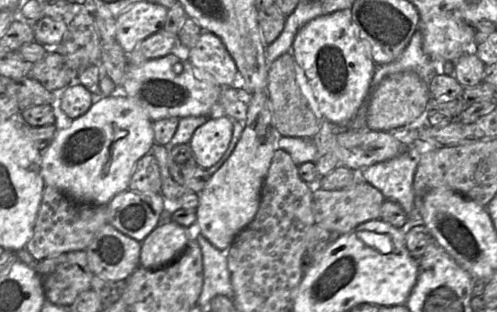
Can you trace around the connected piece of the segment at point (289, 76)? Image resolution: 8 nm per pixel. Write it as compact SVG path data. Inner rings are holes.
M291 52L270 63L267 93L271 100L274 124L282 136L312 139L321 129L324 118L317 118L297 80L296 62Z

